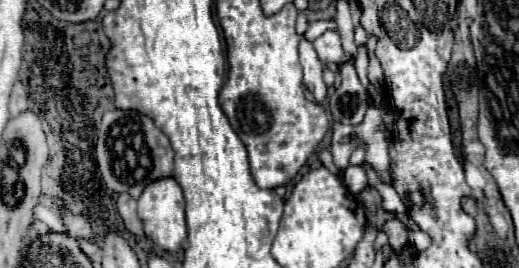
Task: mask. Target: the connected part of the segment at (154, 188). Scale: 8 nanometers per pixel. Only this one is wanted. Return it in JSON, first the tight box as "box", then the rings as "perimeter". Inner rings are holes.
{"box":[138,178,186,252],"perimeter":[[[162,178],[146,186],[142,196],[138,198],[138,218],[144,224],[146,236],[166,252],[178,252],[182,242],[186,240],[186,218],[184,218],[184,196],[182,188],[174,178]]]}

